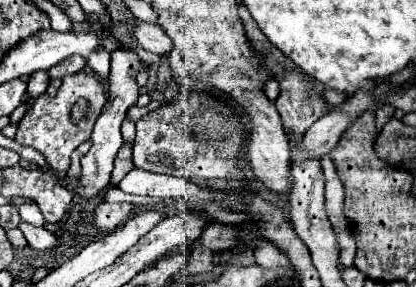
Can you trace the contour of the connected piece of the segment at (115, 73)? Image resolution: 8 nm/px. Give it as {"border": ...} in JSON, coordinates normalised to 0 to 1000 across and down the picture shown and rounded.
{"border":[[[296,160],[296,181],[272,181],[267,188],[267,279],[262,279],[262,348],[243,390],[243,404],[233,411],[228,439],[224,439],[224,467],[219,467],[219,523],[195,551],[195,599],[185,613],[180,634],[171,634],[175,669],[185,676],[185,690],[214,704],[224,690],[233,690],[243,676],[243,662],[257,655],[262,627],[267,627],[267,592],[272,592],[272,551],[281,544],[281,523],[296,502],[296,474],[291,474],[291,425],[305,397],[305,376],[325,369],[329,341],[334,341],[334,300],[325,265],[349,237],[349,223],[334,209],[334,195],[325,181],[315,181],[305,160]]]}

